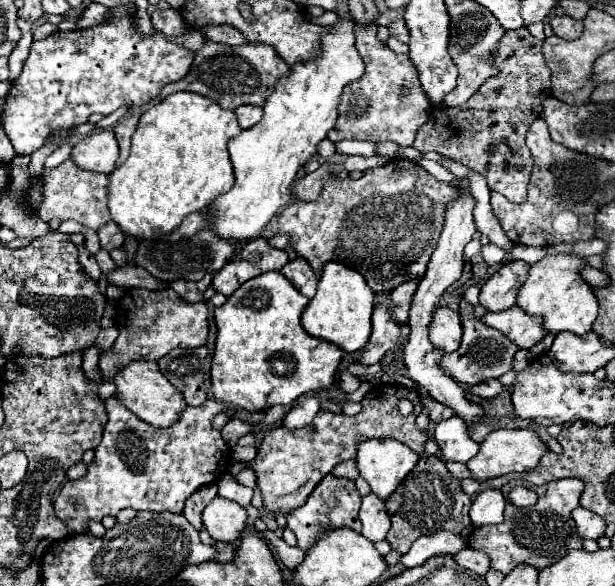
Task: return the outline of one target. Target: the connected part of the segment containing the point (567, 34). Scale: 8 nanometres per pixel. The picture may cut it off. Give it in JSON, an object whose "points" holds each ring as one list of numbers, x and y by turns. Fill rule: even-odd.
{"points":[[552,16,550,26,552,26,554,34,564,38,564,40,576,40,584,30,582,20,574,20,574,18,568,18,568,16]]}

